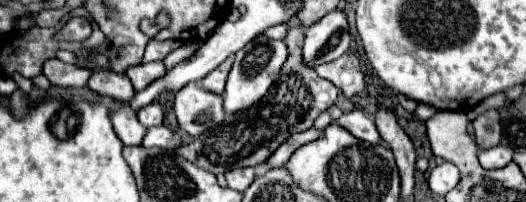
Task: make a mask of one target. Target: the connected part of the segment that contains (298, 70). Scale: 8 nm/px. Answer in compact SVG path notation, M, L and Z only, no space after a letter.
M294 34L286 36L284 42L290 50L290 56L284 62L278 80L270 86L270 90L258 104L250 106L248 110L228 114L220 126L212 128L210 132L204 132L188 146L180 146L176 152L198 168L204 168L212 174L224 174L232 168L258 166L266 162L276 152L276 148L292 134L312 128L318 114L334 106L338 98L338 88L334 84L328 84L328 80L320 80L314 70L304 68L304 64L300 64L302 40L304 38L296 38Z

